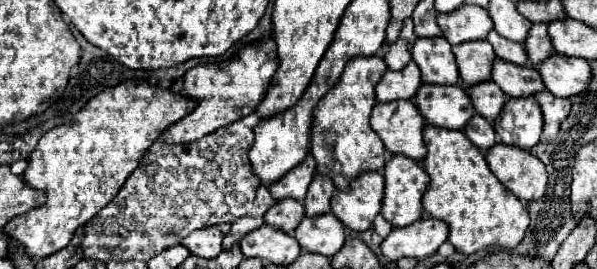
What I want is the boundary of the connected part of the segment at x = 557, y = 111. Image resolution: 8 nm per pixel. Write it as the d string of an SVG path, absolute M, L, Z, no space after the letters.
M541 90L535 94L537 102L541 104L543 116L545 116L545 128L543 128L543 136L547 140L553 140L559 132L561 122L569 116L571 110L571 100L569 98L557 98L553 96L549 90Z

